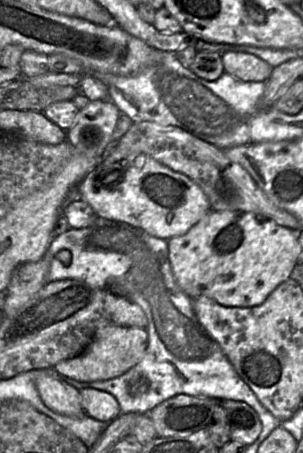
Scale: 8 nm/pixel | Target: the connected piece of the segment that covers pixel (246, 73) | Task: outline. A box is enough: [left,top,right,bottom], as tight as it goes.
[221,52,274,82]

